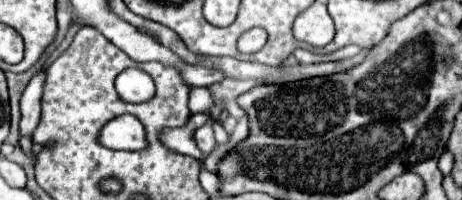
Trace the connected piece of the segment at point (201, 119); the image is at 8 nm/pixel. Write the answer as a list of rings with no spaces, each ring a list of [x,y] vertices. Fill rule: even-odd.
[[[198,113],[190,119],[190,123],[186,127],[176,127],[176,129],[162,129],[160,131],[160,141],[164,147],[168,147],[170,151],[174,153],[180,153],[180,155],[188,155],[188,157],[194,157],[198,161],[204,161],[206,159],[206,153],[202,153],[198,147],[196,147],[196,141],[194,141],[194,131],[198,127],[202,127],[204,123],[208,121],[218,121],[222,123],[224,121],[224,115],[220,117],[212,117],[208,113]]]

